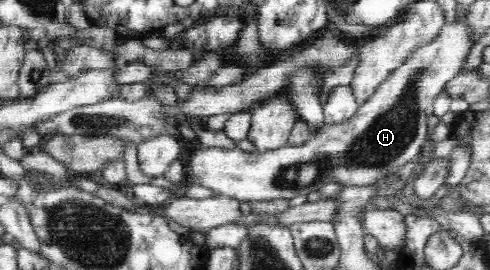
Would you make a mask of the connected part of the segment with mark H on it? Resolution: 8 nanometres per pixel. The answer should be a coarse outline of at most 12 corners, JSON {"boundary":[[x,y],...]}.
{"boundary":[[445,23],[356,114],[300,146],[196,147],[187,181],[238,201],[368,186],[420,154],[466,64]]}

